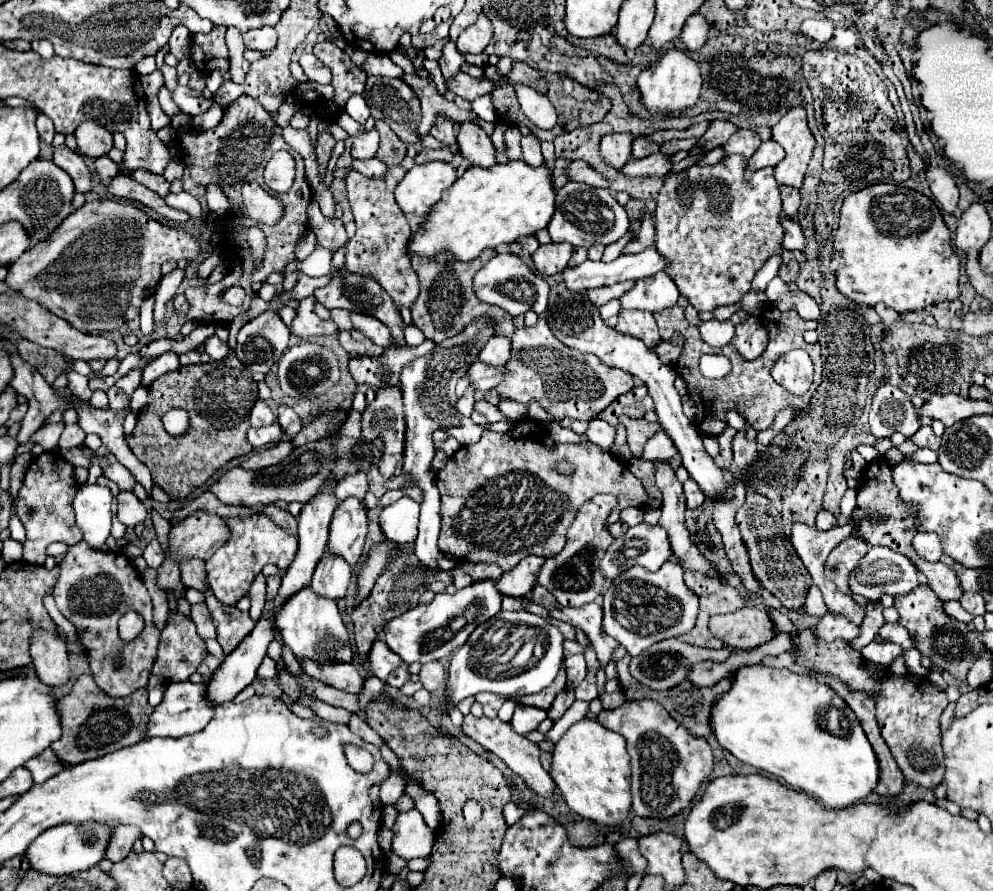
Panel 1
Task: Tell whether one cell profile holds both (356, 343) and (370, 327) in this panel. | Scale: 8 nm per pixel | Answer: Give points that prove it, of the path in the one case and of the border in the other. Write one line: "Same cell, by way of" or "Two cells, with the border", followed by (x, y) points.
Two cells, with the border (354, 329), (356, 329), (359, 333), (362, 333), (367, 339), (372, 340), (374, 344), (377, 344), (378, 346), (383, 346), (383, 349)

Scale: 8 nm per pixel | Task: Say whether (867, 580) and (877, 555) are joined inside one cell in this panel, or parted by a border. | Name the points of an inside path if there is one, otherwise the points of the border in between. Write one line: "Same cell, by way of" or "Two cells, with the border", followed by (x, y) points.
Same cell, by way of (865, 564)

